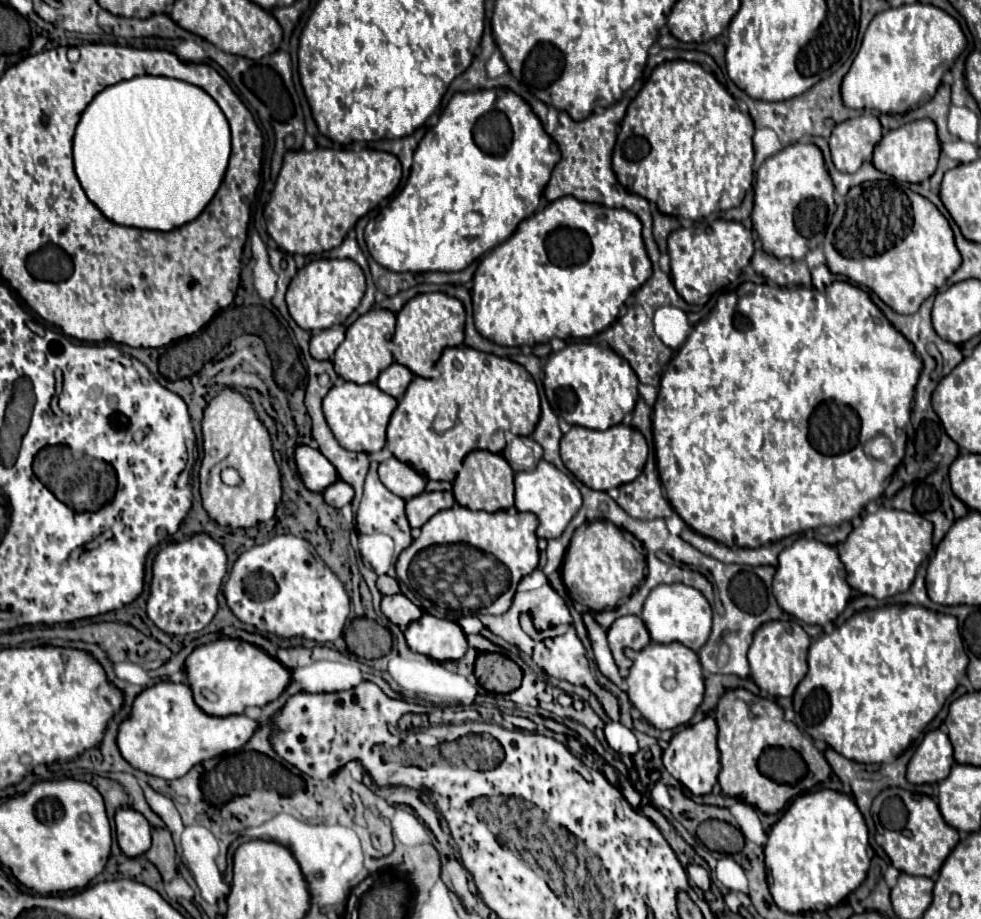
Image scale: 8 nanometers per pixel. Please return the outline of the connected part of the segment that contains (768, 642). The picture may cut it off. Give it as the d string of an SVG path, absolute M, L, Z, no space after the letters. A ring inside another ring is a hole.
M772 620L768 624L762 624L754 632L754 642L748 650L752 680L756 682L758 688L770 692L772 696L792 696L796 686L808 672L808 664L806 664L808 648L810 648L810 636L794 620L786 620L786 622Z

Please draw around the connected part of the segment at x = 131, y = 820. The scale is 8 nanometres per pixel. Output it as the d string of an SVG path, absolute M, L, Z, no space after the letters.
M122 808L116 812L114 824L116 824L118 846L128 858L138 858L138 856L146 854L146 850L150 848L150 830L152 828L140 812L136 812L132 808Z

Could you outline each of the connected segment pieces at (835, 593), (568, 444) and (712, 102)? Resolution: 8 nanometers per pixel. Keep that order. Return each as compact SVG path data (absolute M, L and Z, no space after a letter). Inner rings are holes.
M798 538L790 548L780 552L780 564L776 568L772 594L786 614L806 624L824 626L844 612L852 590L846 582L844 564L832 546L818 540Z
M624 424L612 426L604 432L584 426L572 426L570 432L566 432L560 440L560 456L564 466L588 488L610 490L628 484L636 476L640 476L648 456L648 446L644 436L636 428L628 428Z
M686 60L664 62L650 74L626 110L614 146L612 168L624 190L656 204L662 214L688 220L706 218L712 212L738 206L752 186L752 132L752 118L738 108L738 102L700 64Z

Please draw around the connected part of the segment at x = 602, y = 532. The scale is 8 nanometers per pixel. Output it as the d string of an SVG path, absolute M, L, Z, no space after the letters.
M594 520L582 524L568 546L562 564L562 580L568 584L570 596L590 610L614 608L622 598L628 598L638 582L644 578L646 558L626 540L624 532L608 520Z

